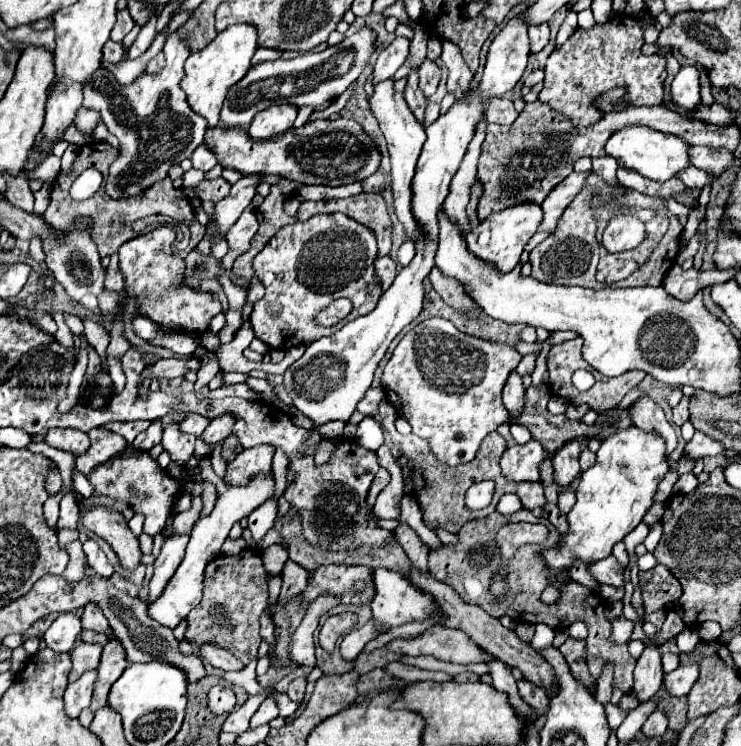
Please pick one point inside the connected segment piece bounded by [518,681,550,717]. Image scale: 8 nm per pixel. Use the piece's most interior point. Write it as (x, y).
(535, 697)

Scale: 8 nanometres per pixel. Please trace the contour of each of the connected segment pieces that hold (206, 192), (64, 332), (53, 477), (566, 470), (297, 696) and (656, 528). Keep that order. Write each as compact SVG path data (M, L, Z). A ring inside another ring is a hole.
M222 177L212 179L212 181L204 179L198 187L194 187L194 189L192 187L182 187L182 191L186 191L188 197L198 195L204 201L220 201L230 193L230 183L226 179L222 179Z
M52 312L53 319L58 326L58 330L55 334L56 340L64 347L71 348L74 345L73 334L69 327L66 325L62 312Z
M52 469L48 473L48 479L46 479L46 489L48 489L48 495L56 495L62 491L62 475L58 469Z
M578 441L566 443L554 455L552 463L554 463L554 481L556 481L556 485L566 487L566 485L570 485L580 475L578 457L580 457L580 443Z
M296 677L288 687L288 697L300 703L304 699L304 693L306 693L306 677Z
M657 522L650 527L648 536L644 541L644 545L648 552L653 553L658 545L663 533L662 524Z

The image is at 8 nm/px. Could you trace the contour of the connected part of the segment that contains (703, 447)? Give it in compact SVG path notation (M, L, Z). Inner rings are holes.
M696 431L694 433L694 437L692 437L692 441L684 447L684 453L682 453L682 457L684 459L698 459L698 457L710 457L710 455L720 455L724 451L724 447L720 445L720 443L716 443L716 441L712 441L710 437L706 437L704 433L700 433L700 431Z

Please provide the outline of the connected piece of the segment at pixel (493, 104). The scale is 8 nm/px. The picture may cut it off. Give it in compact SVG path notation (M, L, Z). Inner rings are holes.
M494 99L486 105L486 117L488 117L488 123L512 125L516 121L518 113L510 99Z

